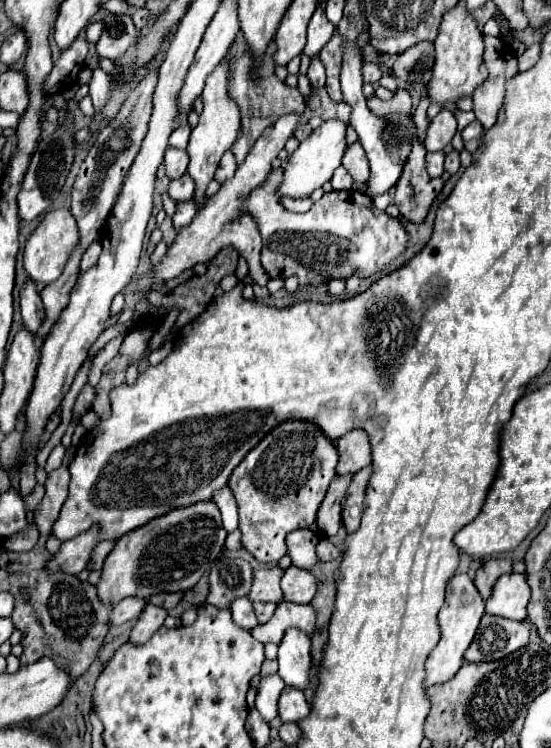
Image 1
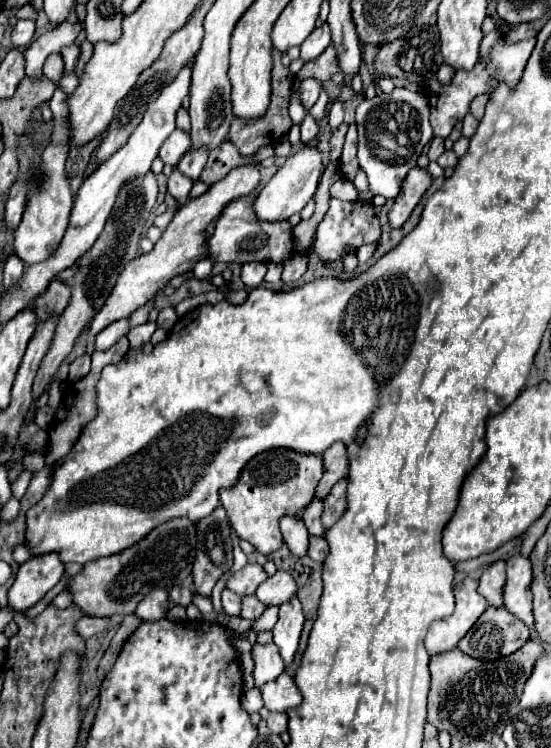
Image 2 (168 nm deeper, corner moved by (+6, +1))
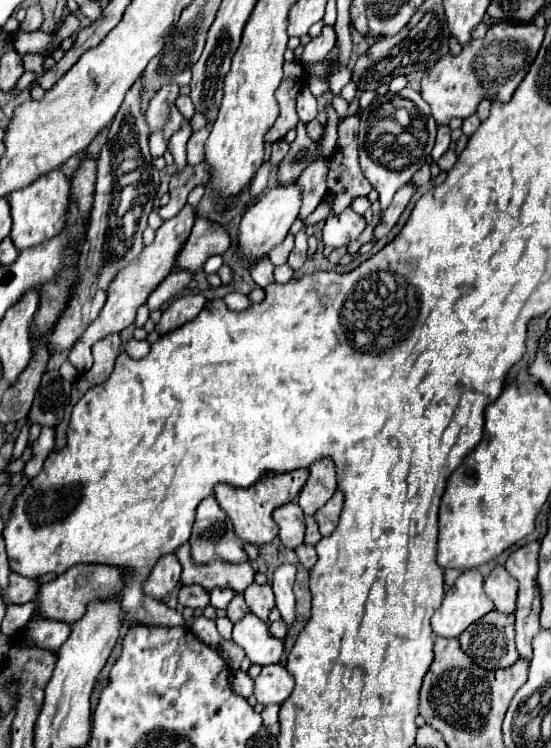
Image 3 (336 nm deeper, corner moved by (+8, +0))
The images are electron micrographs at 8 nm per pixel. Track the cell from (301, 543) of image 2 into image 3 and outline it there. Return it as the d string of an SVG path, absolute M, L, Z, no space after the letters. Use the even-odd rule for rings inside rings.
M296 503L282 505L282 509L276 509L272 517L280 527L280 539L286 547L296 549L304 543L304 513Z

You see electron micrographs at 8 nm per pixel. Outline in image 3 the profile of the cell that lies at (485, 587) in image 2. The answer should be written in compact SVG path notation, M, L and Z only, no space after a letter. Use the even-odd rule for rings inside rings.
M496 565L484 581L484 593L494 601L494 609L500 613L512 613L516 607L518 581L506 573L504 565Z

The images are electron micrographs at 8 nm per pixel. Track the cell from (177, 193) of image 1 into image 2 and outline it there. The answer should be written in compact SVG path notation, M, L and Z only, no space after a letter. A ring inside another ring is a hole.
M198 148L198 150L188 150L182 160L178 162L180 172L184 172L186 176L190 176L194 182L198 180L202 168L206 166L208 160L208 148Z

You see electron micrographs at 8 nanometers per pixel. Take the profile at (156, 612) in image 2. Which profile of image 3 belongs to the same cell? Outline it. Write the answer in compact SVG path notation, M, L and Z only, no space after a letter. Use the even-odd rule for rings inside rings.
M174 553L164 555L154 565L150 577L146 579L144 589L142 589L144 595L150 595L150 597L162 601L172 591L172 587L178 585L180 573L182 573L182 567L180 567L180 561L176 559L176 555Z

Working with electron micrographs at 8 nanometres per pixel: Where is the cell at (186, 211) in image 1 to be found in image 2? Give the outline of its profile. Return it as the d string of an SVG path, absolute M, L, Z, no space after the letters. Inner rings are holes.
M174 166L170 178L168 178L168 192L174 196L174 200L178 204L184 204L188 200L188 194L190 194L190 188L192 188L192 178L188 180L188 176L184 176L178 166Z

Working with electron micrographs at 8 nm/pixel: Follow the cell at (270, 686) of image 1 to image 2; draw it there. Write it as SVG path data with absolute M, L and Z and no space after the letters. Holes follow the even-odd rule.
M256 642L252 646L252 660L254 660L254 678L256 678L258 688L264 682L276 680L284 672L284 660L274 642L270 644Z

